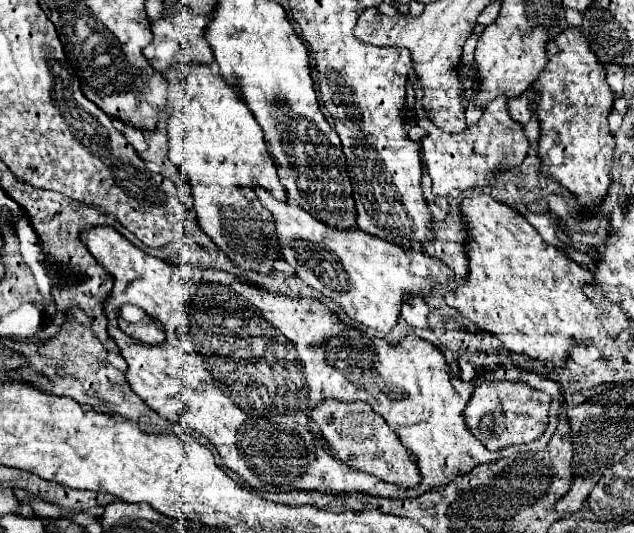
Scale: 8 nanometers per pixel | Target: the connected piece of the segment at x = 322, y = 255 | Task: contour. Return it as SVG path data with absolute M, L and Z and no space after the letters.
M256 186L254 192L262 206L272 212L280 254L294 266L296 276L304 284L336 300L352 320L362 322L368 328L390 332L398 322L402 302L408 300L410 294L424 298L430 294L432 282L444 284L452 278L452 270L436 256L402 248L372 236L358 226L344 230L328 226L290 198L276 200L274 196L268 196L268 190L262 186Z

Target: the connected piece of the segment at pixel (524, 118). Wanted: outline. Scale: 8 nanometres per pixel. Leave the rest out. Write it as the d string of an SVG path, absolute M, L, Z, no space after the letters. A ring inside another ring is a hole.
M526 94L512 98L508 102L508 110L510 110L510 116L516 118L516 122L520 122L520 124L530 122L530 116L532 116L532 112L530 112L530 98Z

